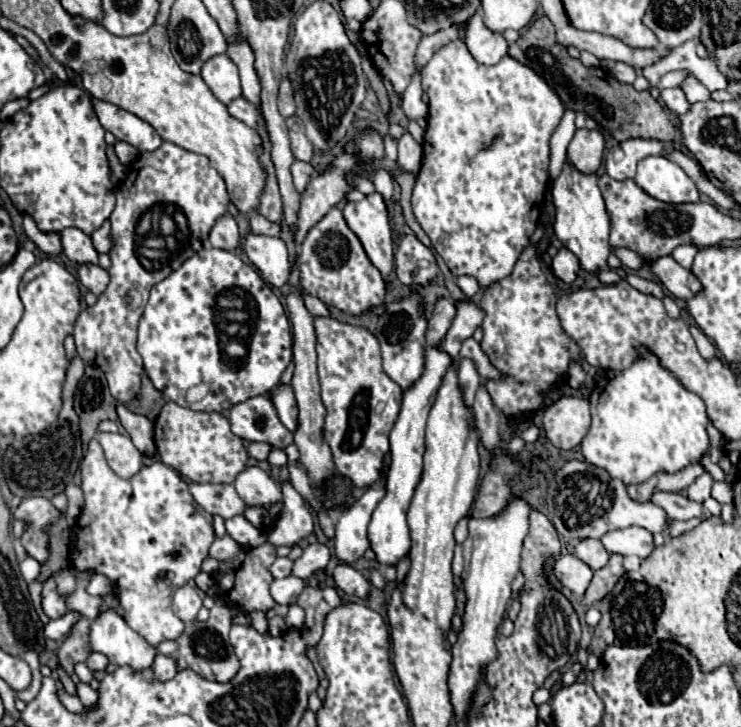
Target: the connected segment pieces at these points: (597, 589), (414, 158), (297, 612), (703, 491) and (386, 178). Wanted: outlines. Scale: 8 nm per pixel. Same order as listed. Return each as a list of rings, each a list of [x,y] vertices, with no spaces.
[[[612,559],[608,561],[606,567],[594,571],[594,579],[584,595],[584,605],[592,605],[596,601],[600,601],[602,597],[606,597],[606,593],[610,593],[610,589],[614,589],[614,585],[618,583],[618,579],[624,575],[624,559]]]
[[[404,133],[404,137],[398,141],[398,165],[408,173],[418,173],[422,165],[422,145],[414,141],[410,133]]]
[[[294,603],[294,605],[290,605],[290,609],[288,609],[286,625],[288,625],[290,629],[300,629],[300,627],[304,625],[304,609],[302,609],[302,607],[298,607],[296,603]]]
[[[704,473],[704,475],[700,475],[688,489],[686,489],[686,495],[688,495],[688,499],[690,501],[698,501],[698,503],[702,503],[704,499],[708,499],[710,497],[710,487],[712,487],[712,477],[708,475],[708,473]]]
[[[378,169],[378,171],[374,171],[372,183],[374,183],[376,191],[382,193],[382,197],[386,199],[388,209],[390,209],[390,213],[392,213],[392,205],[390,205],[390,197],[392,197],[392,175],[390,175],[388,171],[384,171],[384,169]]]

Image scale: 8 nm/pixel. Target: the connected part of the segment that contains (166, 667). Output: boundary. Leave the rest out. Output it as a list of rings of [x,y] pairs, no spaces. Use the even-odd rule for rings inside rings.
[[[164,655],[156,657],[154,677],[158,677],[158,681],[170,681],[176,673],[178,673],[178,669],[176,669],[176,661],[172,657],[164,657]]]

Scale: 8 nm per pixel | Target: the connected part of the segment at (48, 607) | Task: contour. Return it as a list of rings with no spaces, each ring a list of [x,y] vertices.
[[[50,577],[46,583],[44,583],[44,591],[42,591],[42,607],[46,611],[46,615],[50,619],[58,619],[66,613],[66,597],[60,595],[56,591],[56,583],[54,583],[54,577]]]

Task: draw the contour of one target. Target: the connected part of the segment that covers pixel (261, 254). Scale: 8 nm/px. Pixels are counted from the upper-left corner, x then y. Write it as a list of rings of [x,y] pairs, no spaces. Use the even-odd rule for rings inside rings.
[[[246,233],[244,253],[250,263],[260,271],[264,281],[272,287],[282,287],[290,275],[290,261],[286,243],[280,237],[266,237]]]

